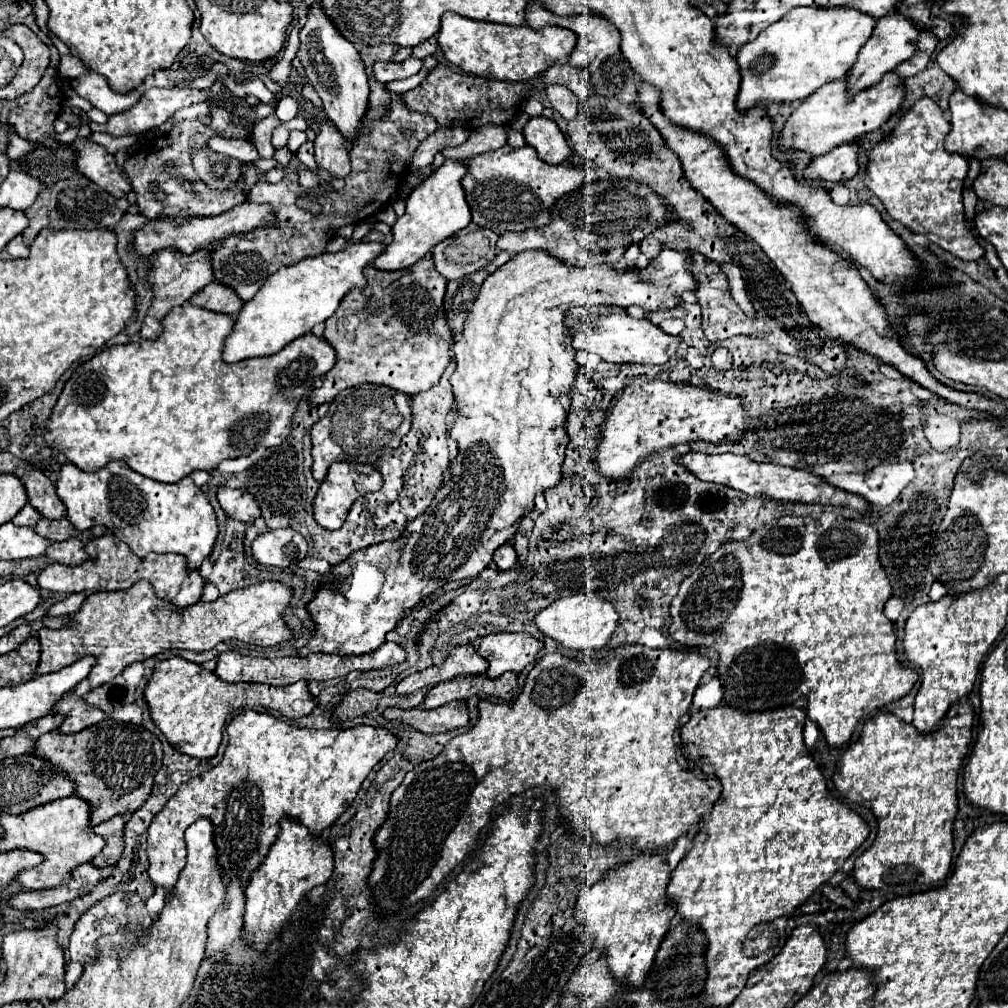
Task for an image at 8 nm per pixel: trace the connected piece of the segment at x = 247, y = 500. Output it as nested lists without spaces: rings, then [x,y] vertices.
[[[218,487],[218,503],[224,513],[242,523],[254,523],[260,517],[260,507],[254,497],[244,489]]]

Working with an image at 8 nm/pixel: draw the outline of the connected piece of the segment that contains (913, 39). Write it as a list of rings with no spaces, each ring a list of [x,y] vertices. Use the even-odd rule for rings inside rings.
[[[888,15],[884,19],[878,19],[872,37],[860,49],[858,59],[852,65],[852,71],[848,71],[848,83],[846,83],[848,95],[852,97],[852,95],[860,93],[862,89],[872,87],[876,81],[880,81],[884,77],[884,73],[892,71],[896,65],[910,59],[914,55],[914,51],[916,51],[918,35],[920,35],[918,27],[912,27],[912,23],[908,23],[908,19],[900,19],[900,15]]]

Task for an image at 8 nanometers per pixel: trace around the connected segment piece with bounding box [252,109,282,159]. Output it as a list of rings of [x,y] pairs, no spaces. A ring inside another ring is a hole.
[[[274,111],[264,120],[258,121],[252,130],[252,140],[259,151],[260,157],[270,159],[273,157],[273,152],[270,152],[272,144],[272,132],[282,122],[278,119]]]

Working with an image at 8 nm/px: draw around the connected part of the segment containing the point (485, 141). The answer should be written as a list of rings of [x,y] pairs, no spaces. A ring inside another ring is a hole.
[[[482,127],[480,131],[472,131],[468,141],[458,147],[448,147],[442,151],[444,159],[460,161],[478,153],[500,149],[506,143],[506,129],[504,127]]]

